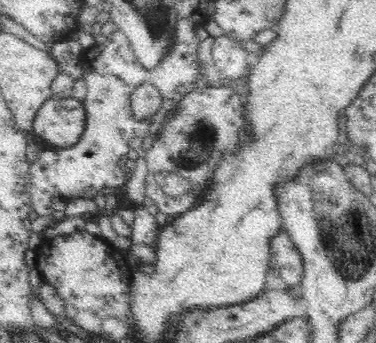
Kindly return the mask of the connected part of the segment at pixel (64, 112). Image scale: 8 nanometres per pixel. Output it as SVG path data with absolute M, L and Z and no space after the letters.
M80 95L52 97L41 104L33 120L32 138L36 144L71 148L85 128L86 112Z

